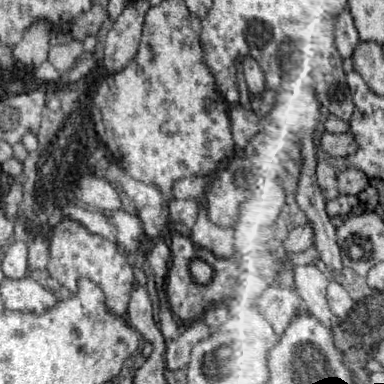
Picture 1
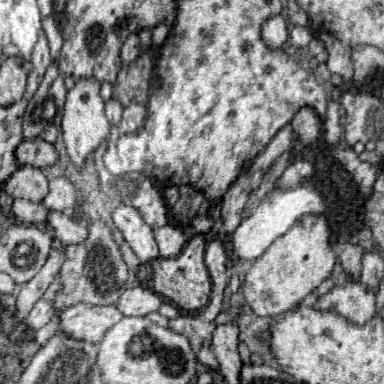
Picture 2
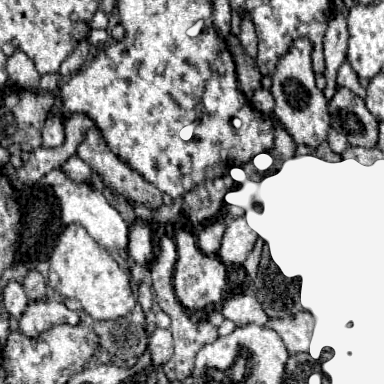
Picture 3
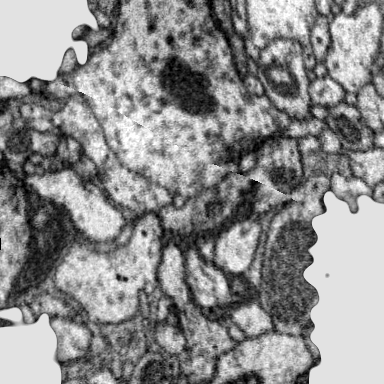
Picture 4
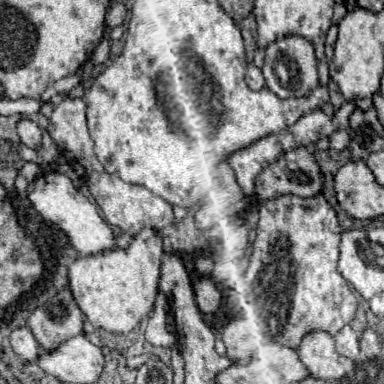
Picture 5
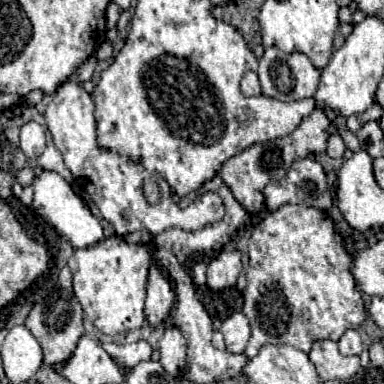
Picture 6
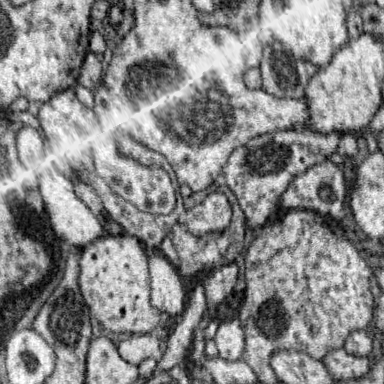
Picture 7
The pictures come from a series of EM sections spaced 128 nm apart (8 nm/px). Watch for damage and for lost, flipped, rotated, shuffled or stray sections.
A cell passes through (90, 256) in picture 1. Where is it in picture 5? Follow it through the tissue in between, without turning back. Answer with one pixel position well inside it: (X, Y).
(116, 289)

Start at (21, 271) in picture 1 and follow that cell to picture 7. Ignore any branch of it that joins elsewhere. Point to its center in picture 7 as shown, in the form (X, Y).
(29, 360)

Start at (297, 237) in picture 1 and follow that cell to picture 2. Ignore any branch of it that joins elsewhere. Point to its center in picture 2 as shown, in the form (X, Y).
(69, 232)

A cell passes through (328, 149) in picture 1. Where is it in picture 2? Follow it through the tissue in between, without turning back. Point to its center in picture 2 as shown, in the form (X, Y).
(37, 153)

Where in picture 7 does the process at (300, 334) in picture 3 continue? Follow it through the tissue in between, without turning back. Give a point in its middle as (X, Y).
(342, 365)

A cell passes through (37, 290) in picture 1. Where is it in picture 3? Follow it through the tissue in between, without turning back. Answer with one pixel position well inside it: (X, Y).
(39, 315)

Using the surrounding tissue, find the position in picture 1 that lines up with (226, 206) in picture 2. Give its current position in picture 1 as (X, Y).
(151, 207)

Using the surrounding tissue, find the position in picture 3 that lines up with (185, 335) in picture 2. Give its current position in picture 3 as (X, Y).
(198, 340)

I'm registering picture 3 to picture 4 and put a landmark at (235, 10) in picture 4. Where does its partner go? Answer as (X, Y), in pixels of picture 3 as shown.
(243, 16)

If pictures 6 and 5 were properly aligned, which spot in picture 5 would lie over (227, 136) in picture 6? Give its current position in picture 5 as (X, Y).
(226, 127)

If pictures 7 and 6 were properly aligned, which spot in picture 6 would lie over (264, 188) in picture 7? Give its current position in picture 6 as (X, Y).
(257, 192)

